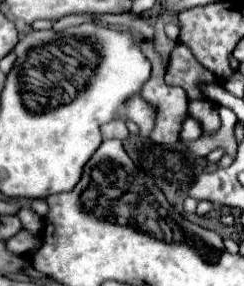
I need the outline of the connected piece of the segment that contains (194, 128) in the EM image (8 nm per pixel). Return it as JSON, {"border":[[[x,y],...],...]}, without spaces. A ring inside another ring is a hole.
{"border":[[[186,117],[184,123],[182,123],[182,131],[180,131],[180,141],[192,141],[192,139],[198,139],[202,135],[202,127],[196,119],[192,117]]]}

